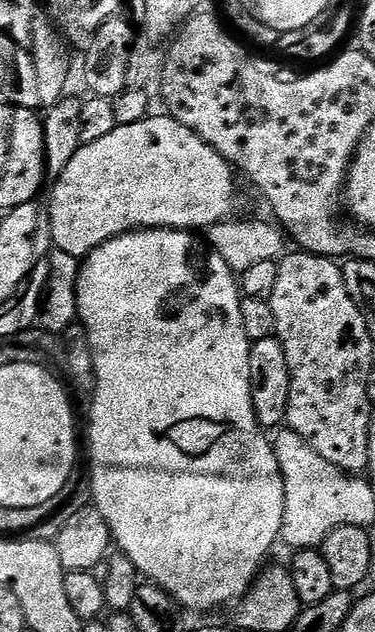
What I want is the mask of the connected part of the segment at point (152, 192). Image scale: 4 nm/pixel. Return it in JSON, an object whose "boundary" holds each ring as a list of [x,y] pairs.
{"boundary":[[[150,115],[139,123],[117,124],[115,131],[111,131],[111,135],[107,135],[106,138],[99,139],[95,143],[82,145],[79,151],[75,151],[71,163],[67,165],[62,173],[56,176],[54,181],[57,182],[53,185],[49,201],[47,200],[51,235],[56,249],[67,251],[67,255],[75,255],[79,259],[84,259],[103,243],[121,237],[125,233],[135,233],[139,229],[183,229],[186,231],[201,229],[201,231],[207,231],[212,225],[218,225],[219,222],[230,220],[234,216],[233,204],[237,201],[238,178],[235,176],[233,166],[227,164],[223,159],[223,155],[219,155],[219,151],[215,151],[215,147],[203,143],[203,139],[199,139],[199,135],[195,135],[195,131],[191,131],[191,127],[183,127],[183,123],[179,123],[171,116],[160,116]]]}

